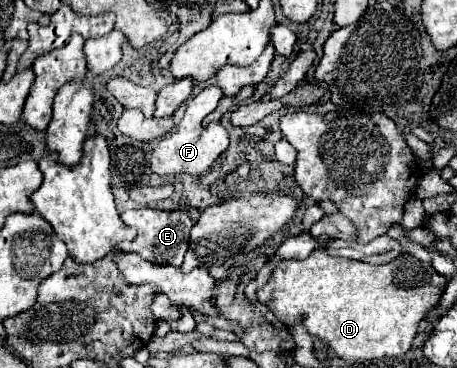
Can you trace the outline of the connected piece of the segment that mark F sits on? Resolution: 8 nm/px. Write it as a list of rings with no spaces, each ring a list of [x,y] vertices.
[[[210,83],[188,103],[188,109],[186,109],[184,119],[180,121],[180,127],[172,135],[162,137],[158,141],[158,145],[154,147],[152,159],[150,159],[152,173],[156,173],[156,175],[178,175],[178,173],[200,175],[228,149],[228,133],[224,127],[220,127],[216,123],[202,127],[204,117],[216,109],[216,103],[220,101],[220,97],[222,97],[220,87]]]

